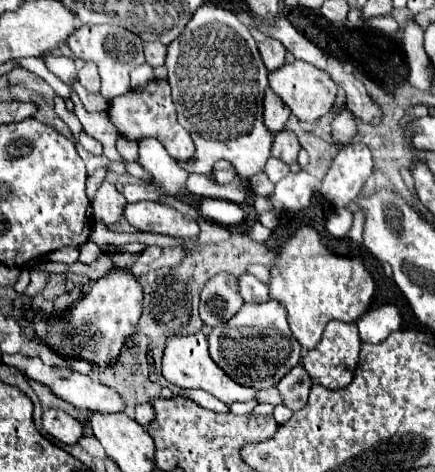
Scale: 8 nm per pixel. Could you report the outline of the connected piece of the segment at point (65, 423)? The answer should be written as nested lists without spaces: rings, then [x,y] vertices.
[[[46,408],[44,416],[42,416],[42,424],[50,436],[54,436],[56,440],[60,440],[64,444],[76,444],[82,438],[80,422],[74,416],[66,414],[64,410]]]

